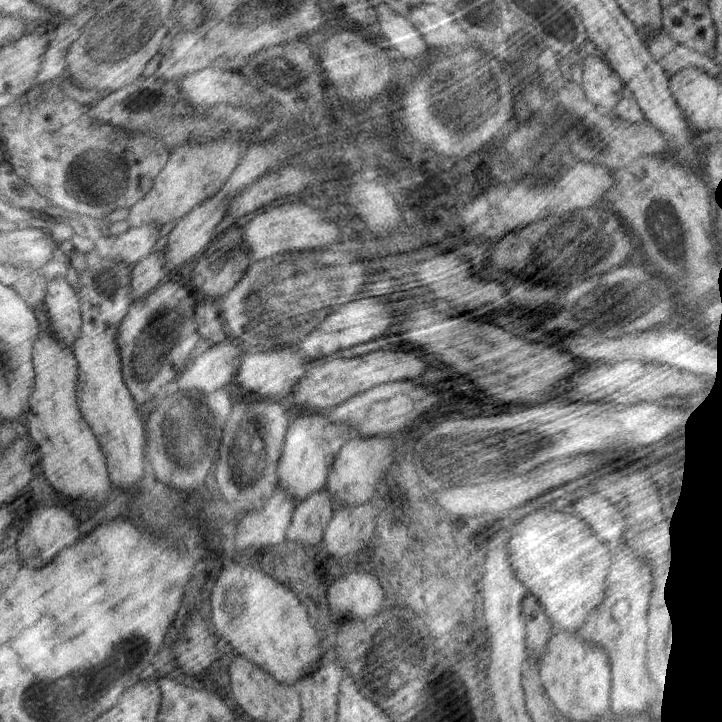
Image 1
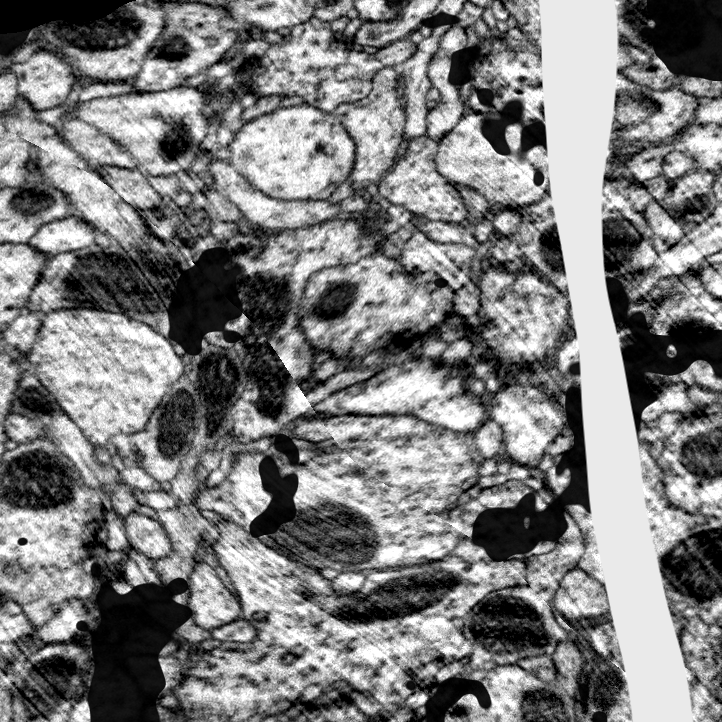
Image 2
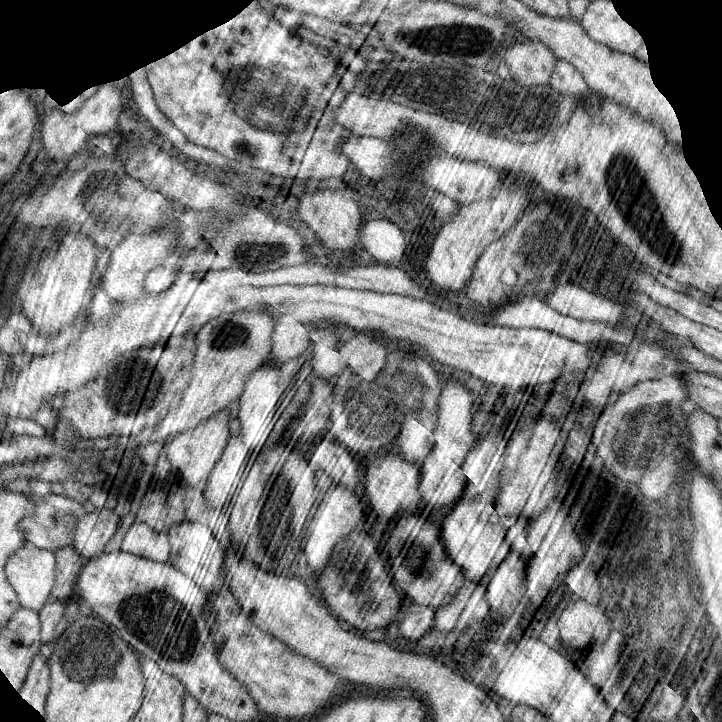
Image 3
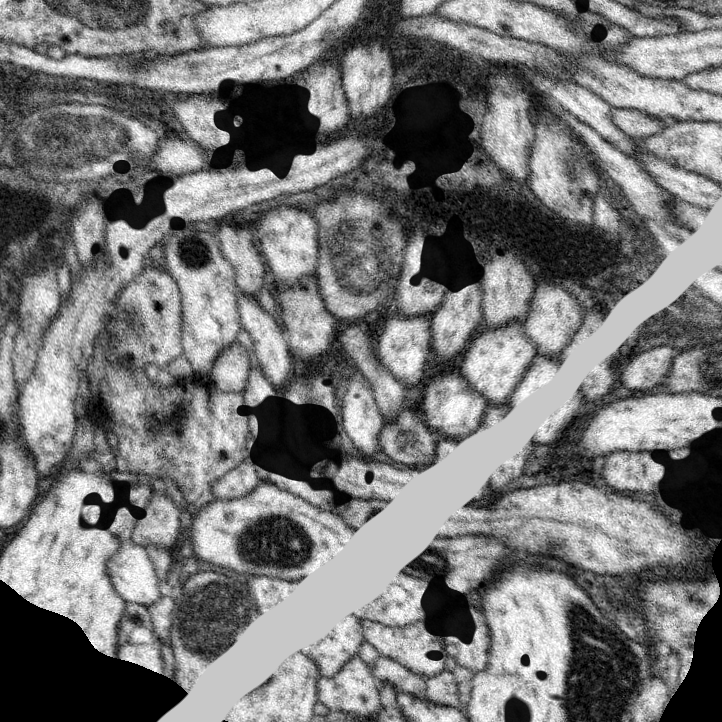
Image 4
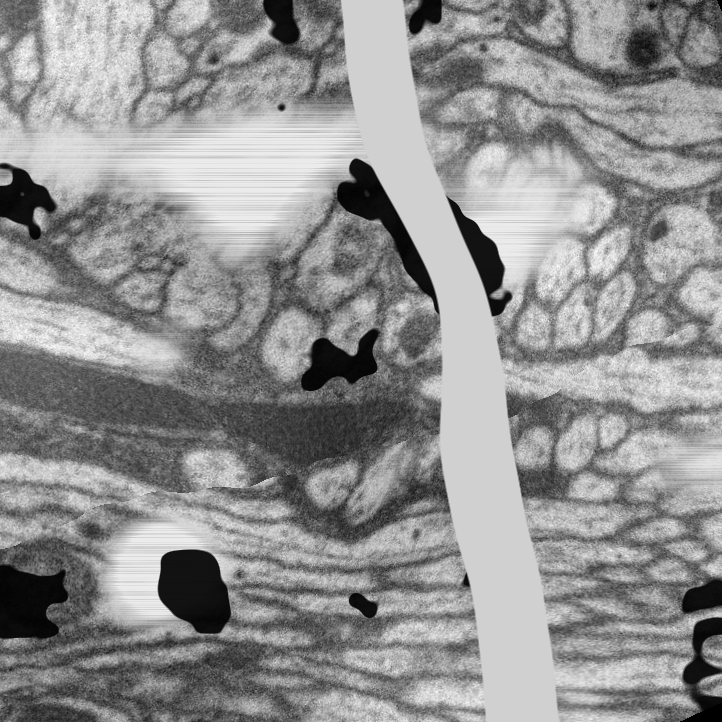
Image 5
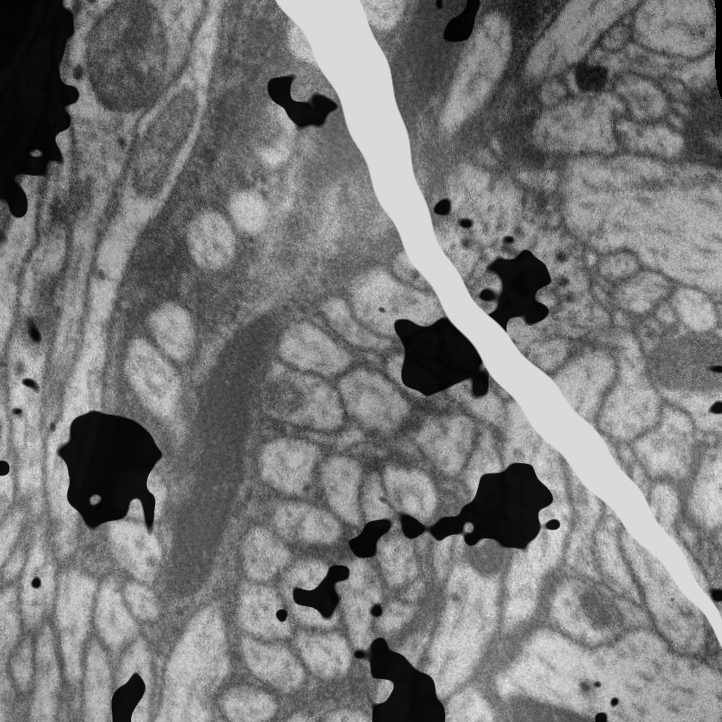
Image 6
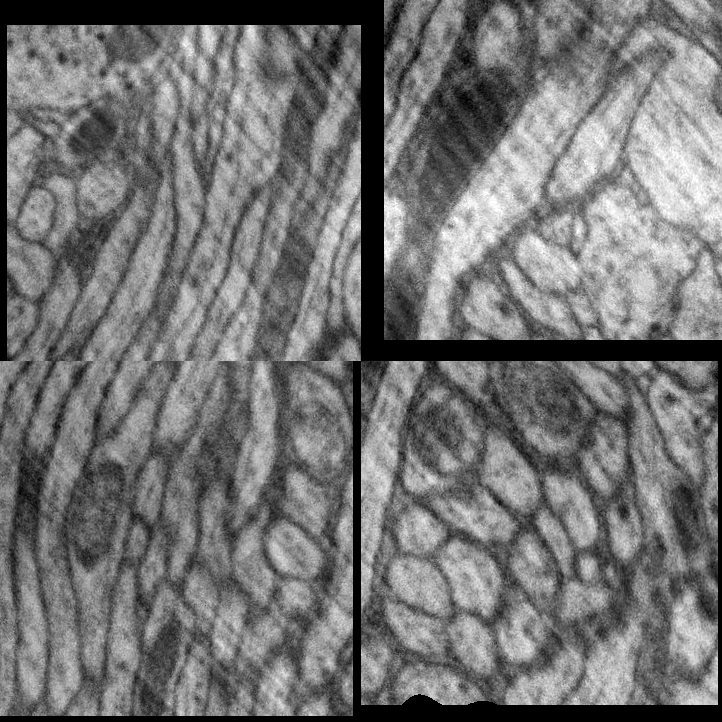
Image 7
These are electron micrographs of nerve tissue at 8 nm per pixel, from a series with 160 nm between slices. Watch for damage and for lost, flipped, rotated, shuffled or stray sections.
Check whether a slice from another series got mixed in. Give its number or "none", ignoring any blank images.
2

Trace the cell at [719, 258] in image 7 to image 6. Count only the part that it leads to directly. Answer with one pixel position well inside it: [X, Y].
[616, 267]

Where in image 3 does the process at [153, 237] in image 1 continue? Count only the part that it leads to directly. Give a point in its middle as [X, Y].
[196, 453]

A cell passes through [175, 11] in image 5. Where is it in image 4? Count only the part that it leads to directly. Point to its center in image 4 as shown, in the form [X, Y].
[136, 580]

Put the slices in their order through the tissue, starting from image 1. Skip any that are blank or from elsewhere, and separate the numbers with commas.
1, 3, 4, 6, 5, 7

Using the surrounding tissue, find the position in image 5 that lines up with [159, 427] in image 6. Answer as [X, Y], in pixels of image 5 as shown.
[396, 492]

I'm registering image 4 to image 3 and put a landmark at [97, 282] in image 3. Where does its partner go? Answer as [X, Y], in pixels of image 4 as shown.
[65, 216]

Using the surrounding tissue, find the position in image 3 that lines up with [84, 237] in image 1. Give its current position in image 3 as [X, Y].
[161, 451]

